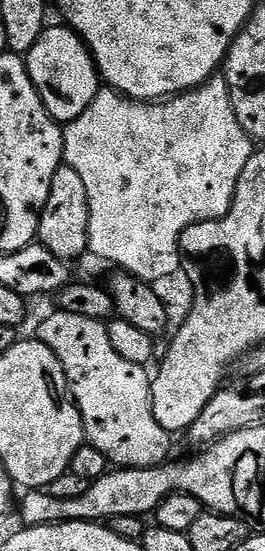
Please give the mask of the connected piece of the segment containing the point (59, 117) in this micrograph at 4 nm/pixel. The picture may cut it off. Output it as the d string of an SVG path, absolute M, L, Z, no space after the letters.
M59 24L49 25L24 58L29 78L41 92L46 111L59 125L80 116L102 89L102 81L94 58L85 42L73 29Z

